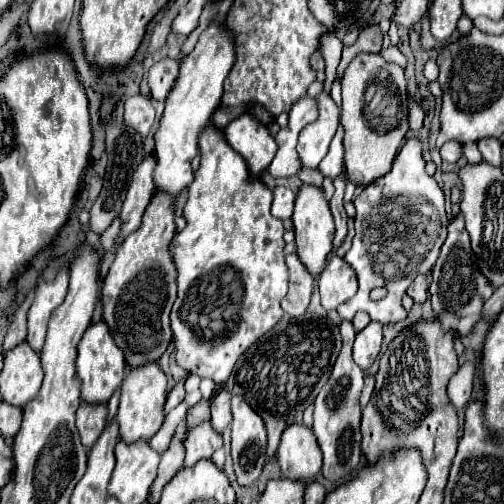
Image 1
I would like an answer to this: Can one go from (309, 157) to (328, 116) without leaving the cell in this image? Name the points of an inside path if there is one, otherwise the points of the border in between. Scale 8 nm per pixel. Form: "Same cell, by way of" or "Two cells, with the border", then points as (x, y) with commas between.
Same cell, by way of (317, 137)

